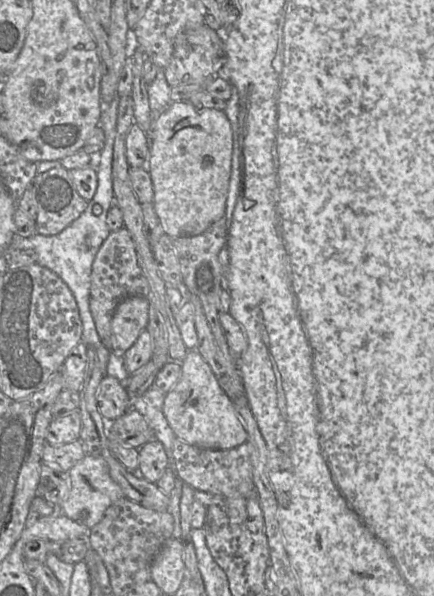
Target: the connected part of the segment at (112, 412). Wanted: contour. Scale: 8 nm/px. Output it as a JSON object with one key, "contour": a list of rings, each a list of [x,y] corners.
{"contour":[[[104,376],[96,391],[97,407],[108,423],[124,415],[130,409],[130,398],[119,380]]]}

